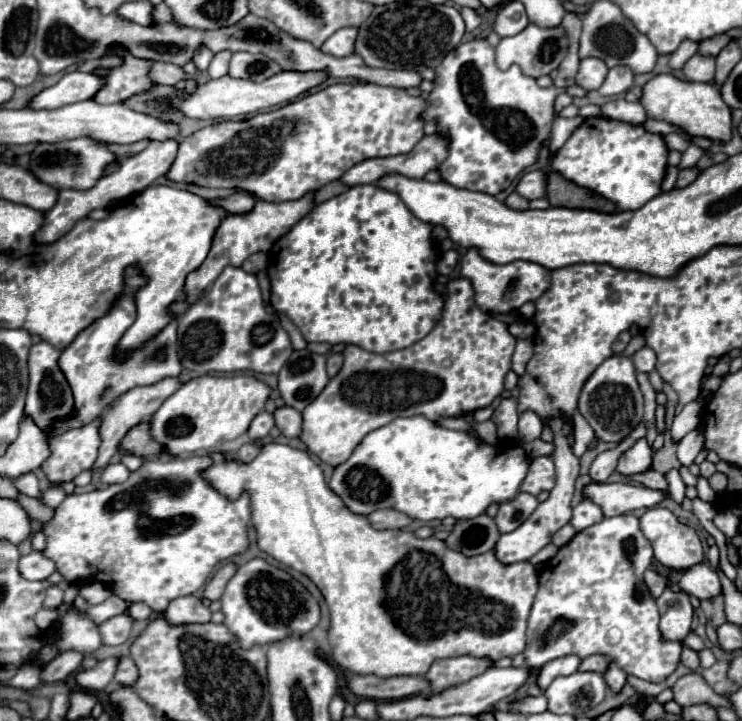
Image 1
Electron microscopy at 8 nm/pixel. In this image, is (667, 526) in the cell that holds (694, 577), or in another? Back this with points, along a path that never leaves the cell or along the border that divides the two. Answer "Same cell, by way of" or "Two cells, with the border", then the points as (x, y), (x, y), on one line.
Two cells, with the border (654, 561), (677, 572), (687, 571), (697, 564), (706, 562)

